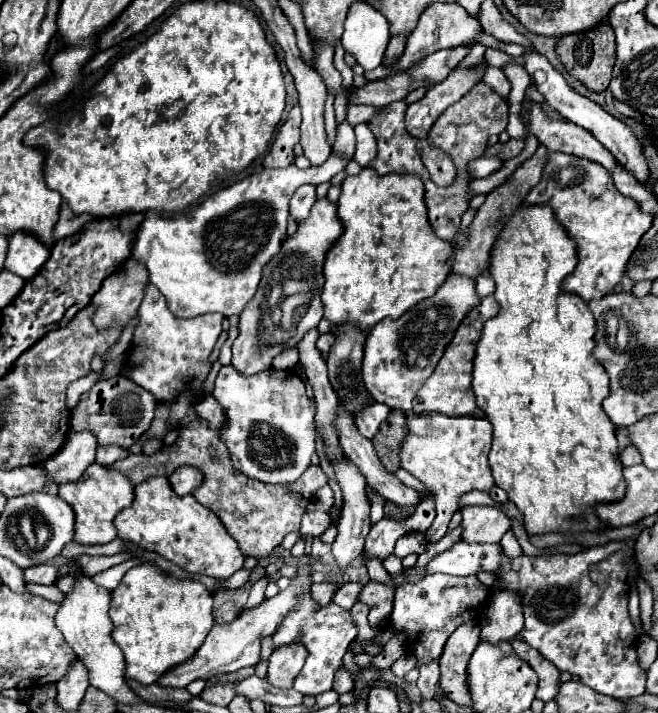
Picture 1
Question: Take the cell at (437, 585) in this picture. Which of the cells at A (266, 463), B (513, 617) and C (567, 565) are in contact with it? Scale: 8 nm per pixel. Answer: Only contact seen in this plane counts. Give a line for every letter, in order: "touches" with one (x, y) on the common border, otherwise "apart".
A: apart
B: touches (487, 601)
C: touches (450, 574)

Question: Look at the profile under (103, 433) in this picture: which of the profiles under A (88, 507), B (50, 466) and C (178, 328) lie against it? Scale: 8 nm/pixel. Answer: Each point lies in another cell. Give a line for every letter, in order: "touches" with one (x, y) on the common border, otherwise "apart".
A: apart
B: touches (90, 433)
C: touches (140, 386)

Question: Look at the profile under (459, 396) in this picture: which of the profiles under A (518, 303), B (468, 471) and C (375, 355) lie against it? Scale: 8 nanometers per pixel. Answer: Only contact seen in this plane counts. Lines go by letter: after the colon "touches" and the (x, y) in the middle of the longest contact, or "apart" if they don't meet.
A: touches (474, 356)
B: touches (452, 415)
C: touches (440, 358)

